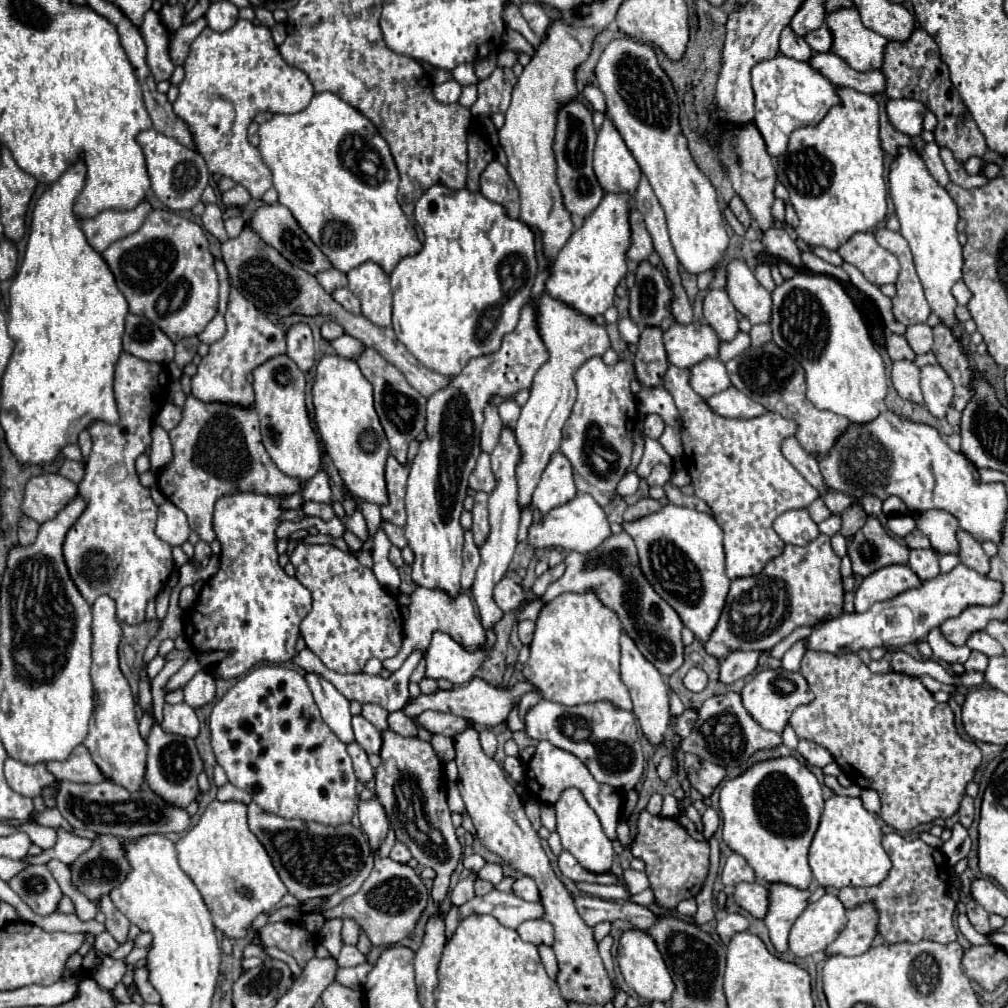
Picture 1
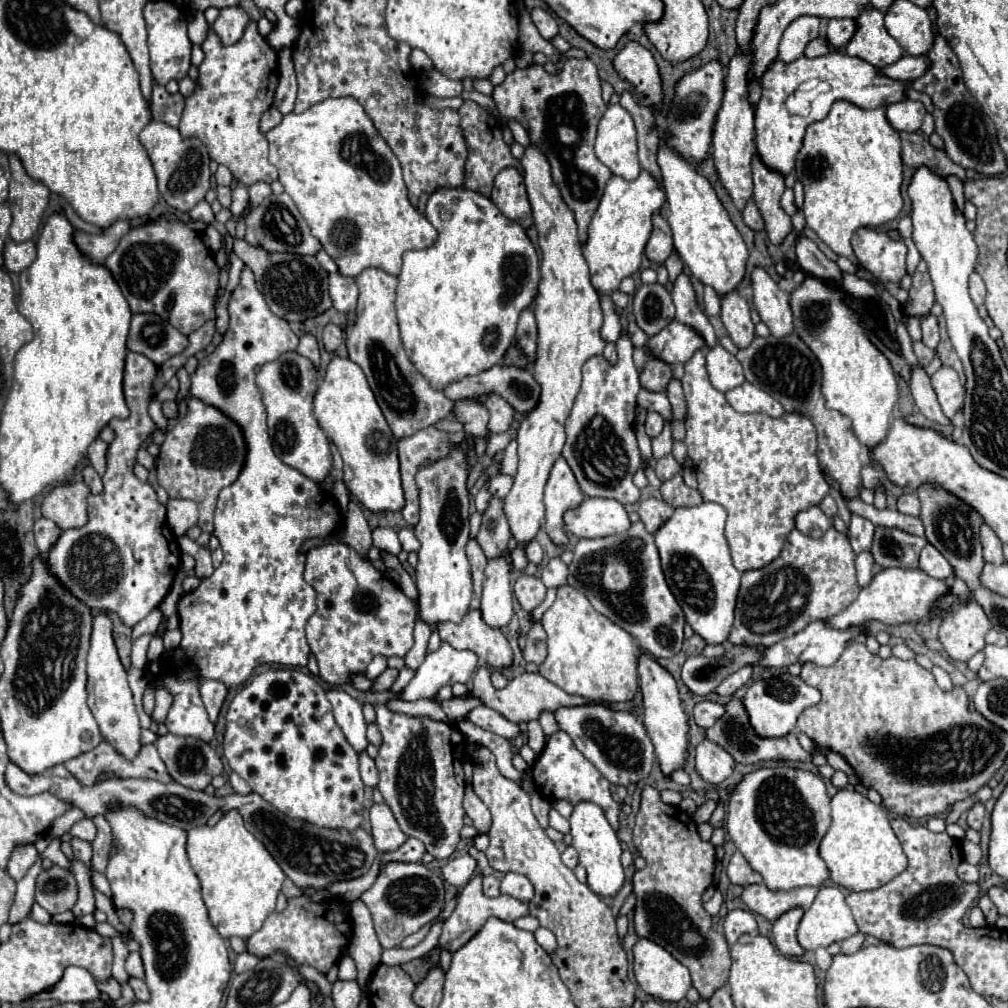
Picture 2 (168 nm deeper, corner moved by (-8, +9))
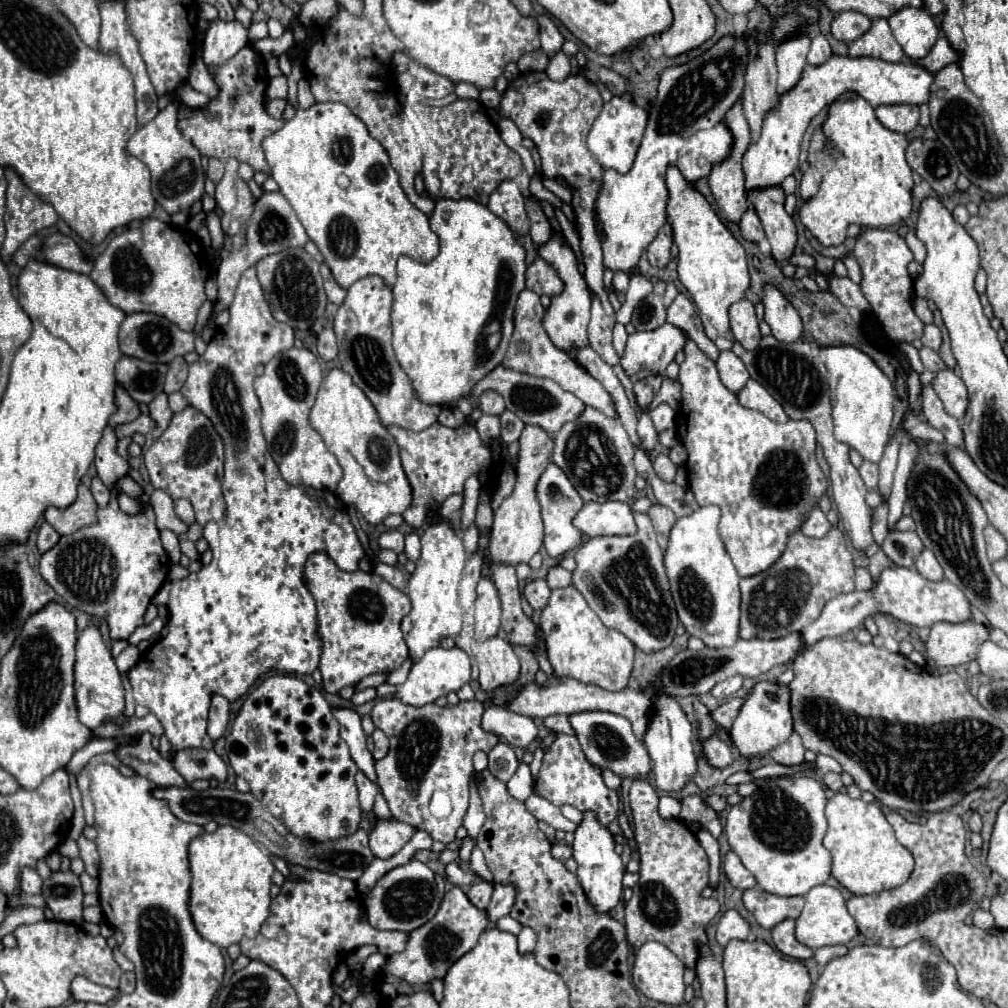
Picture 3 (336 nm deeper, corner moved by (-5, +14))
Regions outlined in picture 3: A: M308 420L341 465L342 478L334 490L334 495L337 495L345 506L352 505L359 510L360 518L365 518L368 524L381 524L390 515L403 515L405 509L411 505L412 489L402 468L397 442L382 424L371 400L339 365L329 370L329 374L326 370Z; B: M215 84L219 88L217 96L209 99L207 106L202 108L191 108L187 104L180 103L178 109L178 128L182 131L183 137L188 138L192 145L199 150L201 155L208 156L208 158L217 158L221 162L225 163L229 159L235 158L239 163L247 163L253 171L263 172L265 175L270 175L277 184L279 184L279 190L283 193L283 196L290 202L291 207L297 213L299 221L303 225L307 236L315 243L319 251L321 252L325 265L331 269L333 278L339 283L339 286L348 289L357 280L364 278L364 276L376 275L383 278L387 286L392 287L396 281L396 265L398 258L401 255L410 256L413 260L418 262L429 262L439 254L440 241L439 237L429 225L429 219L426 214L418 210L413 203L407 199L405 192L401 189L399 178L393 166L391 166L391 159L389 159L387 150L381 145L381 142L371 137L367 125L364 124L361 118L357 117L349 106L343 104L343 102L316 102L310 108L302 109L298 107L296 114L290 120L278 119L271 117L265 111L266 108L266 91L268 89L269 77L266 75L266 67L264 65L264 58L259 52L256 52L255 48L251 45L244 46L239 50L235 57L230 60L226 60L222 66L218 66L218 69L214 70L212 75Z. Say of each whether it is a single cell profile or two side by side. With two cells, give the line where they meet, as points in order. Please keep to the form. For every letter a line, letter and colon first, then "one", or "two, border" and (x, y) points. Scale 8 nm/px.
A: one
B: two, border (284, 120), (282, 126), (268, 135), (261, 143), (264, 158), (270, 168), (270, 174)

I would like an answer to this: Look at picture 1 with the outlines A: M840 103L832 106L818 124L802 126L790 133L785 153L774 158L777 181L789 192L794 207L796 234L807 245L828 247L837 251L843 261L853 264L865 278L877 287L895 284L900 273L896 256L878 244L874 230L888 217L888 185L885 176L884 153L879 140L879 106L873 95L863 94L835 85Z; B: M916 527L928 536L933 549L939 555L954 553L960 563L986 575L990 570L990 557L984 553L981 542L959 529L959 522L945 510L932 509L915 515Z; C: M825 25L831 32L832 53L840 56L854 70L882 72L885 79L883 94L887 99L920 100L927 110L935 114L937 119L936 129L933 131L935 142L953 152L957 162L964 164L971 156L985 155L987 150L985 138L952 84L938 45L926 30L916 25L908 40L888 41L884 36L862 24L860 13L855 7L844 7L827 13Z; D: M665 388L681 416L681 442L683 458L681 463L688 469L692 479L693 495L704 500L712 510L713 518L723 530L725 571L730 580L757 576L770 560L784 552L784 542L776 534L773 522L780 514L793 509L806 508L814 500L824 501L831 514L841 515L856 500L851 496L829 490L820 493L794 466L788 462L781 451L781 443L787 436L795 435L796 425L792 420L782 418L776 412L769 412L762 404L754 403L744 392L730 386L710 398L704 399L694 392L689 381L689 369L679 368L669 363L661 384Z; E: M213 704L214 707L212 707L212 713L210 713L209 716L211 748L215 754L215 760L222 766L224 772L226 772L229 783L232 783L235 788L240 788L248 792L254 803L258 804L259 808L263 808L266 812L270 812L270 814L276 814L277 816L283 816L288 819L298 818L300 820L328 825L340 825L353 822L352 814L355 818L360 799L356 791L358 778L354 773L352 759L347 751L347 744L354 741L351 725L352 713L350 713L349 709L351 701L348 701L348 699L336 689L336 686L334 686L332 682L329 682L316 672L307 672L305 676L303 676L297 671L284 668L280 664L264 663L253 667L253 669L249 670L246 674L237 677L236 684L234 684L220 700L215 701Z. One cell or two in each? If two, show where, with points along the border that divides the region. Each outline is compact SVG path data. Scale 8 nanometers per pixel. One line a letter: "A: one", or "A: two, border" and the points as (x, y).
A: two, border (873, 231), (868, 230), (854, 233), (837, 250)
B: two, border (959, 529), (955, 534), (958, 544), (957, 555)
C: two, border (889, 41), (882, 48), (881, 66), (879, 69)
D: two, border (706, 399), (707, 405), (714, 412), (725, 417), (747, 418), (767, 411)
E: two, border (305, 676), (304, 678), (311, 692), (313, 702), (323, 721), (346, 744)

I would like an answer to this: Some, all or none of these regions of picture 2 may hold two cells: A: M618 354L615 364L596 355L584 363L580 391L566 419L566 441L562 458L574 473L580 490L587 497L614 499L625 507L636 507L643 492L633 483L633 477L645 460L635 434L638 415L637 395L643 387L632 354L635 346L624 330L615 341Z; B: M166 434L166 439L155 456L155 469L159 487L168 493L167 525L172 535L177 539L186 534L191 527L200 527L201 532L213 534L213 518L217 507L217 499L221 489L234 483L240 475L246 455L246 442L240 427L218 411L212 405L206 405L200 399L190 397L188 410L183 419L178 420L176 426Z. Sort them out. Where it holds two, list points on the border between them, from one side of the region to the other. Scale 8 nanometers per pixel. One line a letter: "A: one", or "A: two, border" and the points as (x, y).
A: one
B: two, border (169, 498), (187, 498), (191, 500), (198, 510), (197, 525)

